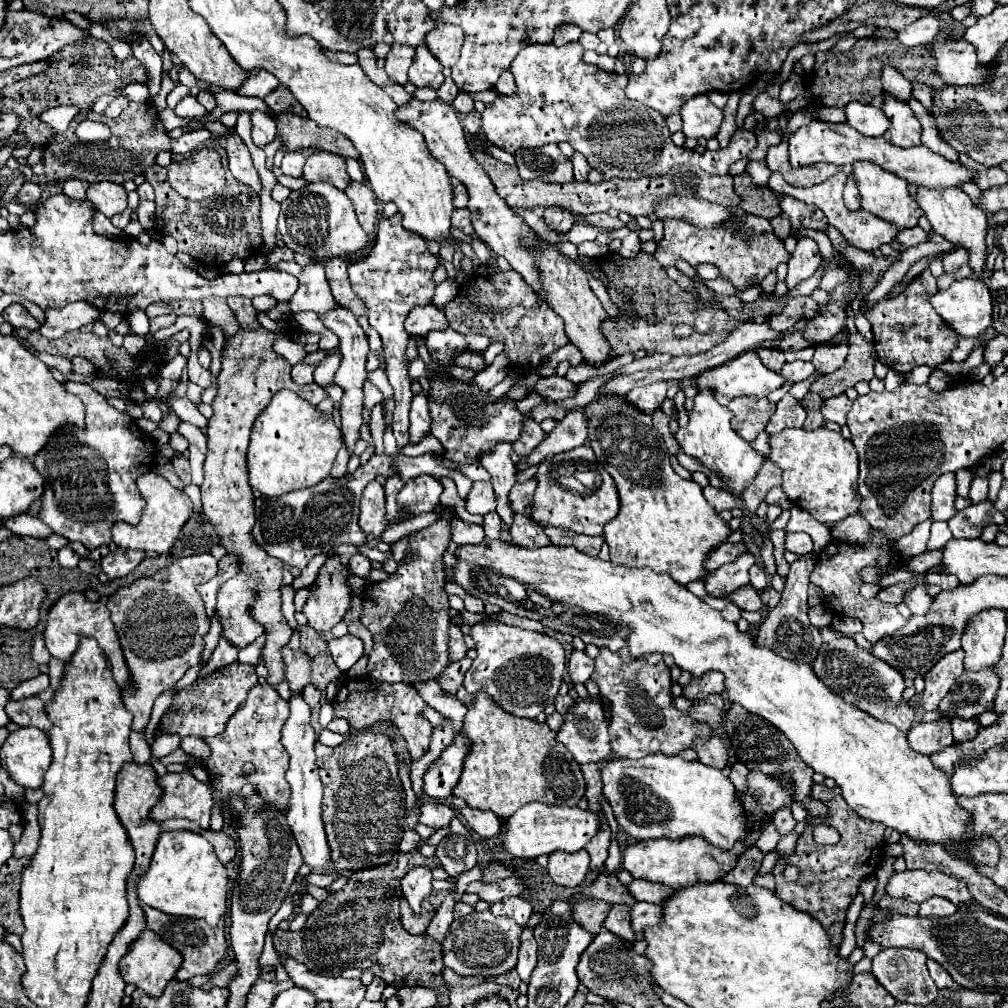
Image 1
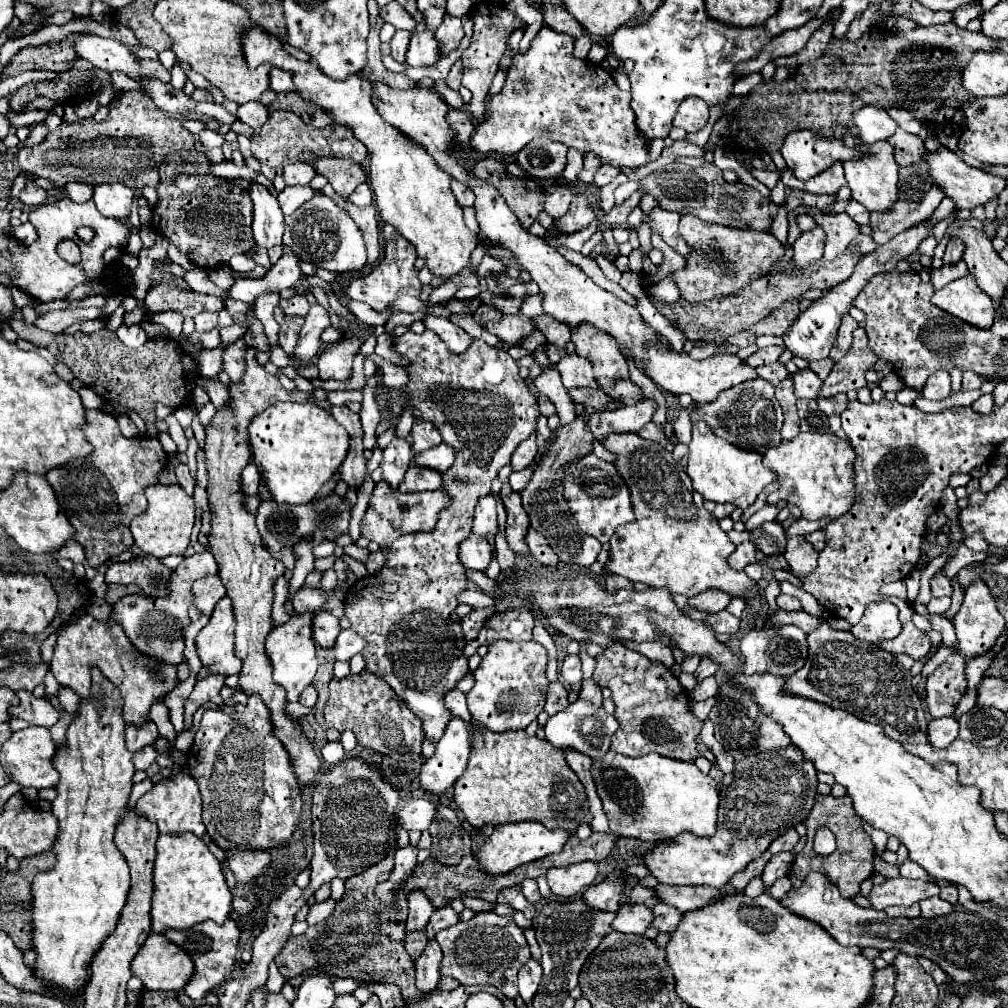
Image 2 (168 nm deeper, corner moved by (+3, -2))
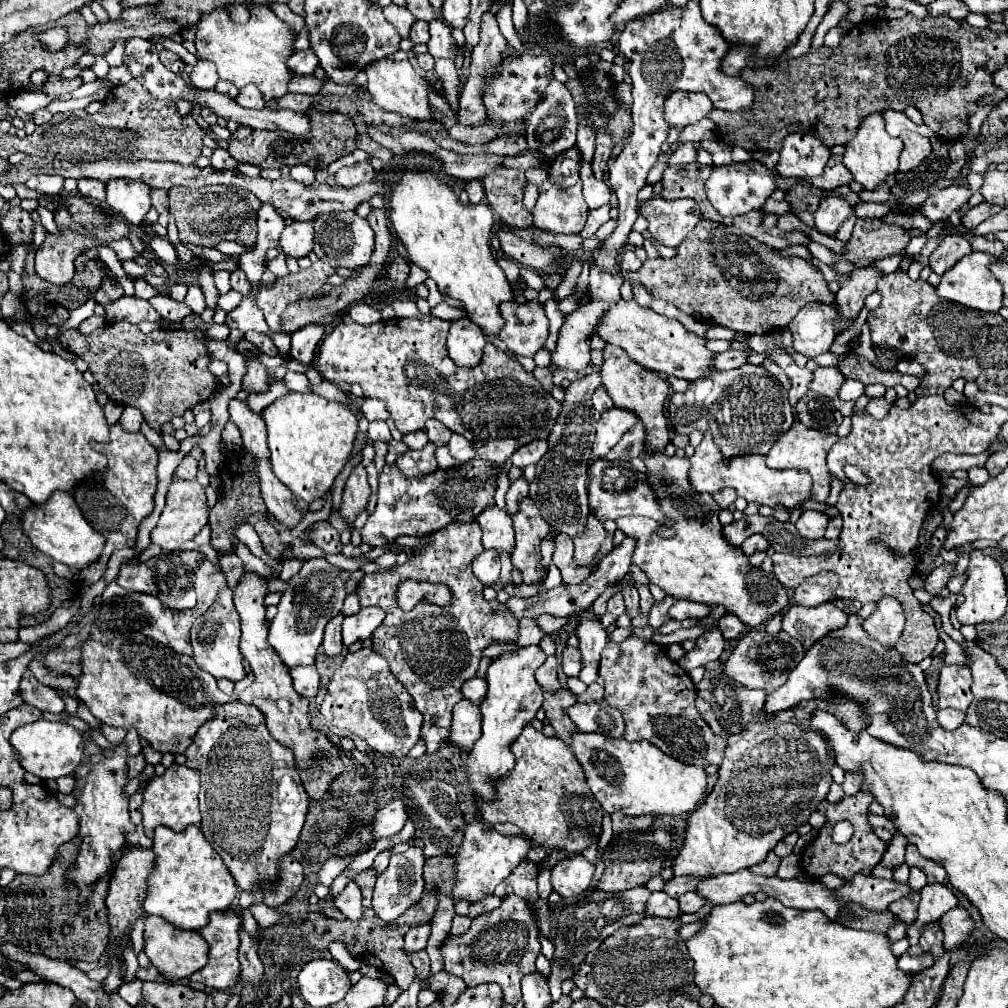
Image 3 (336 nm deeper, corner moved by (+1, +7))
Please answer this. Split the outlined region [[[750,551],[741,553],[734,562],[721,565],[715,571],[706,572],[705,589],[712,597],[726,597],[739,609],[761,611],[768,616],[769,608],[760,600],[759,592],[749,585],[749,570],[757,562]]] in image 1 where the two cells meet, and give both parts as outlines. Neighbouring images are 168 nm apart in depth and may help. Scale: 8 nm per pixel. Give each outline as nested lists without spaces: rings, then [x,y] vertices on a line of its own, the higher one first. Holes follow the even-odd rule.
[[[747,551],[741,553],[734,562],[721,565],[715,571],[706,572],[703,580],[705,580],[705,589],[708,594],[715,598],[724,598],[736,592],[736,589],[742,585],[749,584],[749,570],[757,562],[756,558]]]
[[[742,585],[742,587],[736,589],[736,592],[732,592],[731,595],[725,597],[741,610],[761,611],[763,616],[768,616],[769,608],[760,600],[758,590],[752,585]]]

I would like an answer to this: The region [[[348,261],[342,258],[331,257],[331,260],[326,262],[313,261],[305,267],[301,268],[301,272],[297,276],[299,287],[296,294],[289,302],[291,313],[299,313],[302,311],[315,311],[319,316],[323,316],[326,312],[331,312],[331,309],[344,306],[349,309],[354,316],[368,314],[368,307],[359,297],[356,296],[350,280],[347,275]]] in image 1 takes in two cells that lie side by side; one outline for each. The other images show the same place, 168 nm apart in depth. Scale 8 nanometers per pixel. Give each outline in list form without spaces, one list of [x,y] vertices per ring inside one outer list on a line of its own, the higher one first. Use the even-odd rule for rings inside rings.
[[[331,257],[331,260],[323,262],[325,277],[330,284],[331,292],[335,301],[341,306],[349,309],[354,316],[368,314],[368,307],[359,297],[356,296],[347,275],[348,261],[342,258]]]
[[[313,261],[301,268],[297,278],[299,287],[289,302],[292,314],[310,310],[323,316],[331,309],[339,308],[340,304],[335,301],[325,277],[323,262]]]

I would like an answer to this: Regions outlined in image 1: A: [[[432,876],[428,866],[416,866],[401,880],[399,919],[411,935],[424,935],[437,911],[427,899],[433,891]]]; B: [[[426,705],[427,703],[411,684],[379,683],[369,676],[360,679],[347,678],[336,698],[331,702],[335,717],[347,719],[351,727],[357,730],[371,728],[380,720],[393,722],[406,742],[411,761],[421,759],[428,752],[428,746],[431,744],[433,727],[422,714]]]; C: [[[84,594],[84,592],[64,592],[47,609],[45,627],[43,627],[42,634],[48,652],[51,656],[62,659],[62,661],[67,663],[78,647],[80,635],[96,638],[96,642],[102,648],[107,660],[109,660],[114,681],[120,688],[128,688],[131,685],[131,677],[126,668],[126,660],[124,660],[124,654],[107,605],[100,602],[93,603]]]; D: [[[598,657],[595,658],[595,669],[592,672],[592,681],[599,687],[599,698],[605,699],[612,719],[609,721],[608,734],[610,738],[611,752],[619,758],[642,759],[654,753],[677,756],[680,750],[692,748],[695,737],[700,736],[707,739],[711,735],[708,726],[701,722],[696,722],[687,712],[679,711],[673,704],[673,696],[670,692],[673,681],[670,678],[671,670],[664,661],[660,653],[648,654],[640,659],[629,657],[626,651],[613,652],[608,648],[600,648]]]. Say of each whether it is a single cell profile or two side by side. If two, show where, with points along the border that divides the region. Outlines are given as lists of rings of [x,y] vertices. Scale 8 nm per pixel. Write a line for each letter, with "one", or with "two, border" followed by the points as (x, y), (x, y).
A: two, border (402, 897), (415, 912), (420, 911), (420, 904), (427, 899)
B: one
C: one
D: one

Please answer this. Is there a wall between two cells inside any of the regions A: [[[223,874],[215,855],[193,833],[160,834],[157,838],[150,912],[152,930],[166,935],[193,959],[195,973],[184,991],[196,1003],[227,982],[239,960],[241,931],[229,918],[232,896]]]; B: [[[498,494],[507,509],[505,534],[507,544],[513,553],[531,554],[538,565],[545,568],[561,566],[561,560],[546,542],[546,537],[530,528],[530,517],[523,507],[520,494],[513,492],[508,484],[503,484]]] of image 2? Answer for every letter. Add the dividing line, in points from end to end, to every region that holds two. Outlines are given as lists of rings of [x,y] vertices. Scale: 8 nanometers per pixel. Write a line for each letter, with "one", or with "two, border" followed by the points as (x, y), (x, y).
A: two, border (228, 918), (221, 923), (211, 919), (203, 920), (185, 929), (169, 929), (163, 933)
B: two, border (529, 527), (525, 533), (525, 542), (530, 553)

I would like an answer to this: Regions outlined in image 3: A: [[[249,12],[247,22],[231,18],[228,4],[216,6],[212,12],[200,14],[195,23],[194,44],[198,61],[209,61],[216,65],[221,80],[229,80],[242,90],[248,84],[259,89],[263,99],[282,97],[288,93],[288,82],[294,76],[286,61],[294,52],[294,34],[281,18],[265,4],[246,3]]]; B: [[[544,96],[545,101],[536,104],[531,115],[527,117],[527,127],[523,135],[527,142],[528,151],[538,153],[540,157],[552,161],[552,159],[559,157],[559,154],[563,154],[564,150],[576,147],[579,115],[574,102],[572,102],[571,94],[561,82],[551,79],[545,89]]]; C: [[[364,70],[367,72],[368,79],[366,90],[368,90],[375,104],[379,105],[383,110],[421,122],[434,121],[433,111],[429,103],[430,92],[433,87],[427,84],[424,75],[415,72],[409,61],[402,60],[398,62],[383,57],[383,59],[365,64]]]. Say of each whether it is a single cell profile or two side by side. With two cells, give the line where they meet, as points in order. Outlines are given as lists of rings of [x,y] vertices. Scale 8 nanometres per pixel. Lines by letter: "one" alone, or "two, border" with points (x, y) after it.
A: one
B: one
C: one

